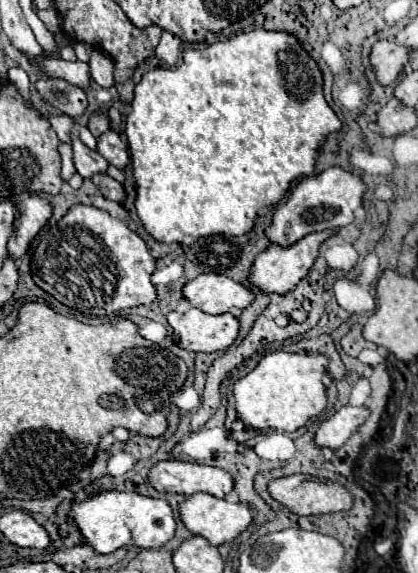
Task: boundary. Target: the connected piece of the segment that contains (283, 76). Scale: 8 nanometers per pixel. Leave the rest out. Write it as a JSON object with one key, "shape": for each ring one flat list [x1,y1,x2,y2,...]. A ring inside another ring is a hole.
{"shape":[[254,29,250,33,236,35,228,41,212,43,210,47,202,51,186,49,182,53,182,63,174,69,152,69,148,71,142,81,134,89,134,99,130,105,130,113,126,117,126,139,130,147,130,159,132,159,132,175,136,181,136,217,140,225,146,229,148,235,152,235,158,243,182,243,184,237,208,237,208,235,244,235,254,227,254,217,260,209,276,205,286,191,292,187,294,181,312,175,314,161,318,157,320,143,334,131,340,129,340,119,336,113,328,107,324,95,322,95,322,73,318,65,308,57,308,53,300,47,300,43,288,35,288,33,272,33,264,29]]}

